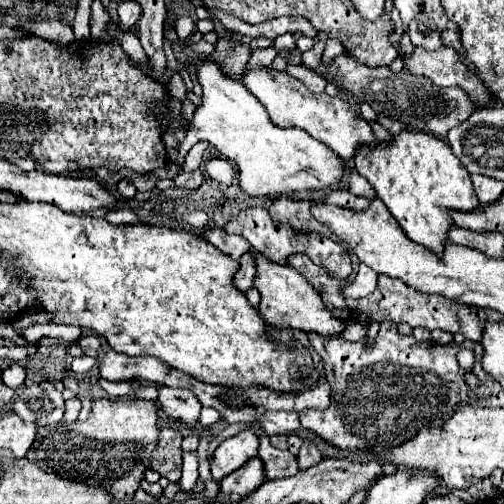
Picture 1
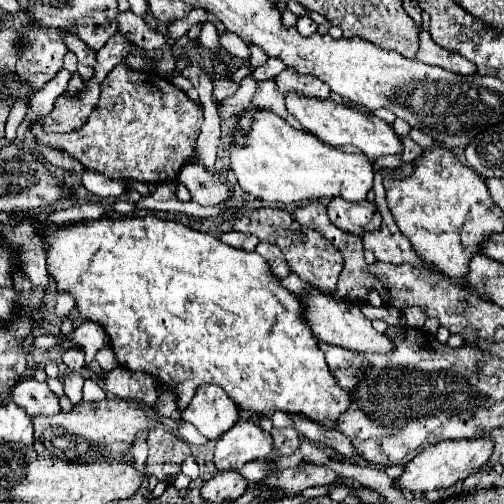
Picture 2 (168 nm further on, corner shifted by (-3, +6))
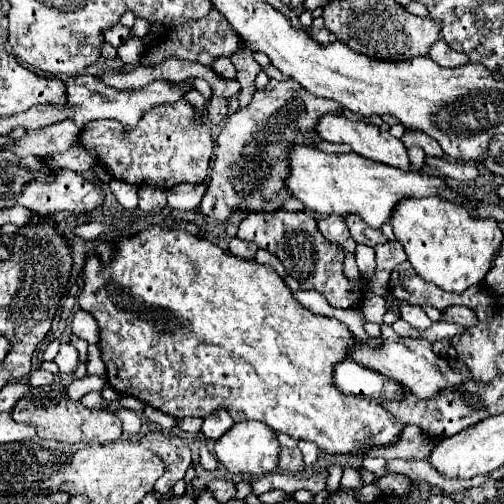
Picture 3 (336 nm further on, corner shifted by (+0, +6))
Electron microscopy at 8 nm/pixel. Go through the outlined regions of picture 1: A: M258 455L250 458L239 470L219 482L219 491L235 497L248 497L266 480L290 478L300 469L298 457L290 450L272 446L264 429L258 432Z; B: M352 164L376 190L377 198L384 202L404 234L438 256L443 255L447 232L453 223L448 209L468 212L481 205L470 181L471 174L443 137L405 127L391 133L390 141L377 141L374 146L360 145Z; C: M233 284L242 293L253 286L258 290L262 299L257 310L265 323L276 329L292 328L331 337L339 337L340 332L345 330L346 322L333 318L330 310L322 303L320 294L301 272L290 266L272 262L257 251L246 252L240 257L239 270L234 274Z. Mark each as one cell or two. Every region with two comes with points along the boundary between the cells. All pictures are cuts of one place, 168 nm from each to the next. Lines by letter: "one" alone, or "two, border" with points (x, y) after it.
A: two, border (258, 454), (263, 463), (264, 476), (267, 479)
B: one
C: two, border (251, 251), (250, 255), (255, 270), (255, 276), (252, 281), (253, 285)

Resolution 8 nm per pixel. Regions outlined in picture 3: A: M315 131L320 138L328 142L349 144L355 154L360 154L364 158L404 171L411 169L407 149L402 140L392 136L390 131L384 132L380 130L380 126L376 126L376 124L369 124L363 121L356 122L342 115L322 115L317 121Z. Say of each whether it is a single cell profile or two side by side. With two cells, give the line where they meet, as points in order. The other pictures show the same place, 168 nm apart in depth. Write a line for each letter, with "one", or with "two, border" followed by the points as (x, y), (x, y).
A: one

